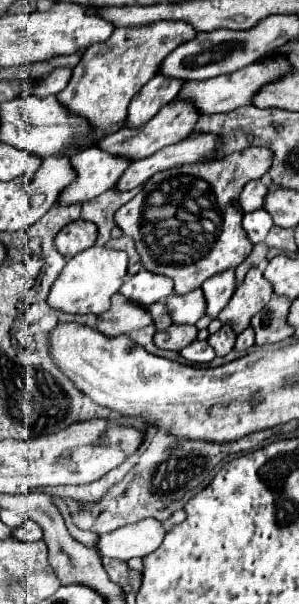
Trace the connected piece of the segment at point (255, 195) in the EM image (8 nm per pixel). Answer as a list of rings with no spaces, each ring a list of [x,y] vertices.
[[[261,179],[257,181],[249,181],[243,191],[241,191],[241,197],[239,197],[239,203],[243,207],[245,213],[249,211],[255,211],[255,209],[261,209],[263,207],[263,199],[267,195],[267,187]]]

